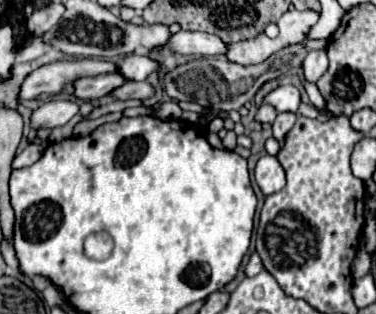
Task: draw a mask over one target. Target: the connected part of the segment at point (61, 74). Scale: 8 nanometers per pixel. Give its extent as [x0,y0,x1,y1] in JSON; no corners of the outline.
[20,58,116,100]

